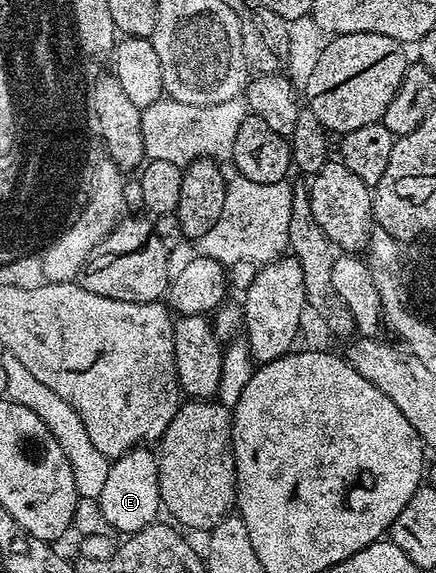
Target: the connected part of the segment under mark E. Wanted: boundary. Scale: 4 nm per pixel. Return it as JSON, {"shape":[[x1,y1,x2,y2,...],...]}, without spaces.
{"shape":[[146,445,137,446,127,450,120,458,114,459,109,468,109,474,105,476,105,484,101,487,98,496,102,515,105,516,116,535,128,536,141,532,147,525,153,523,160,517,161,503,159,500,159,467,154,453,151,454]]}

